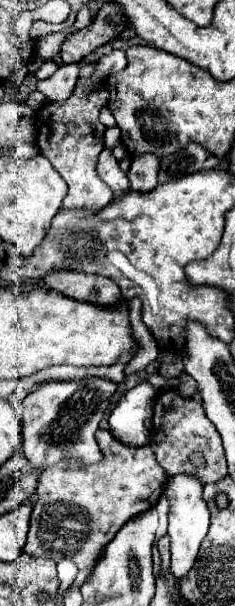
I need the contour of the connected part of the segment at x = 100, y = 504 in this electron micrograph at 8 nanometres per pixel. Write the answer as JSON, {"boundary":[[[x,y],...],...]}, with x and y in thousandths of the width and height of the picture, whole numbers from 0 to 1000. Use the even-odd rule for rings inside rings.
{"boundary":[[[417,710],[409,729],[434,746],[434,762],[349,769],[323,759],[264,759],[230,769],[196,769],[179,779],[102,904],[119,917],[238,927],[289,921],[323,927],[332,937],[400,937],[434,904],[494,884],[519,865],[672,832],[706,779],[664,762],[664,749],[638,746],[638,736],[553,739],[460,710]]]}

